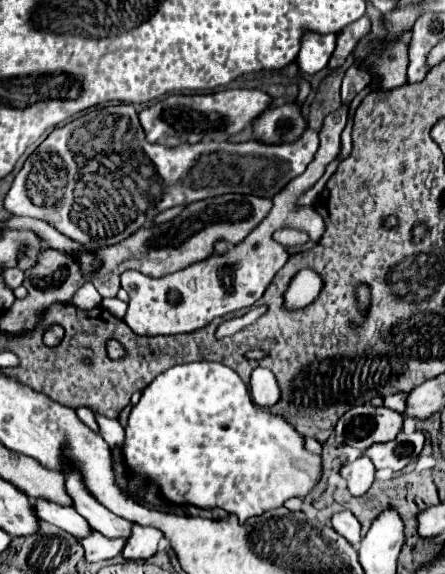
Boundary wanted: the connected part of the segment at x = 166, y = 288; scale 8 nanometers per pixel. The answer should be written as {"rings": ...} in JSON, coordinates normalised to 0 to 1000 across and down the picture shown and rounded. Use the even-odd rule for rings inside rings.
{"rings":[[[800,105],[769,139],[769,188],[733,202],[719,226],[719,258],[692,289],[692,296],[625,341],[616,341],[616,359],[607,373],[530,429],[521,429],[508,443],[472,443],[467,453],[449,453],[440,460],[427,460],[422,467],[409,467],[391,477],[364,481],[364,484],[337,484],[319,474],[288,470],[274,477],[274,502],[288,509],[288,544],[279,551],[279,561],[306,578],[324,585],[355,585],[355,582],[409,582],[409,578],[436,578],[454,568],[463,568],[485,551],[503,551],[512,544],[566,533],[584,523],[598,498],[611,491],[620,474],[638,463],[649,451],[649,443],[634,425],[613,418],[611,409],[625,397],[665,397],[697,411],[697,418],[715,422],[724,415],[724,404],[733,401],[724,376],[701,359],[674,359],[670,345],[692,334],[733,300],[733,289],[751,282],[764,272],[764,233],[778,220],[778,199],[787,178],[800,171],[804,160],[813,160],[831,146],[831,132],[822,125],[804,125],[804,111],[813,105]]]}

